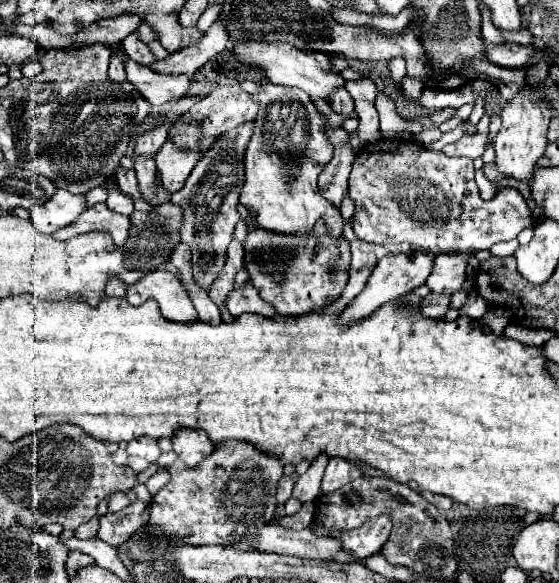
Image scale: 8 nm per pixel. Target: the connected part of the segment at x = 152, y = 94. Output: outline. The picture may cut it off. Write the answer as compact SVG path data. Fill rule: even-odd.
M123 55L123 67L127 73L127 81L151 105L163 105L167 101L179 101L189 91L189 77L187 75L155 73L153 69L131 61L127 55Z

